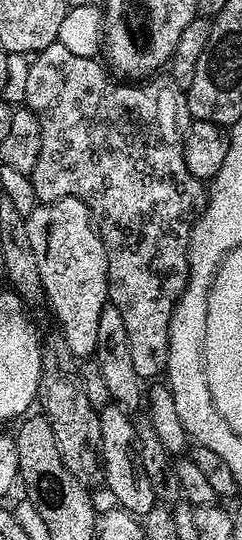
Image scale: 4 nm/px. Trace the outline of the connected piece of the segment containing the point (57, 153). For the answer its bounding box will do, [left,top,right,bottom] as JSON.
[25,41,205,380]

